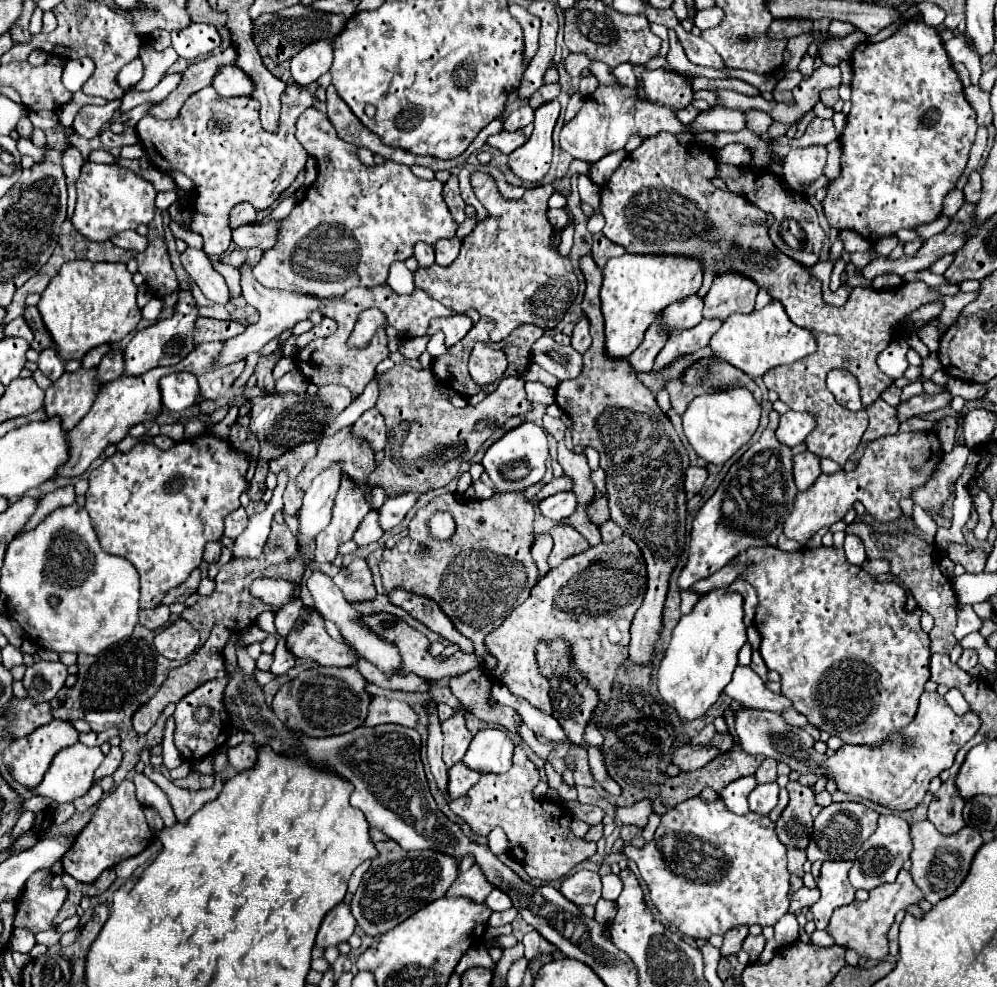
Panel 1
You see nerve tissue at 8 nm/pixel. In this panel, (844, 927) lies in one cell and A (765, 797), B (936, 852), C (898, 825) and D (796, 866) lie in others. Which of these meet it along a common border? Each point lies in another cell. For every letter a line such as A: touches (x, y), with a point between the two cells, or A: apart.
A: apart
B: touches (916, 884)
C: touches (886, 882)
D: apart

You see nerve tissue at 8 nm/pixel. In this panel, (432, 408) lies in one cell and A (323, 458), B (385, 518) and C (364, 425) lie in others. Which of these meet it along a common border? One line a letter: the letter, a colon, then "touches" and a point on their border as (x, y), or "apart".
A: touches (368, 477)
B: touches (404, 493)
C: touches (385, 425)

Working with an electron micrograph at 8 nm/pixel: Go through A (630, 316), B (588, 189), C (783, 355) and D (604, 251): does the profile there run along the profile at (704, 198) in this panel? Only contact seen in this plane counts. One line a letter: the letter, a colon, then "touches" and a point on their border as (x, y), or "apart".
A: touches (670, 254)
B: touches (599, 199)
C: touches (796, 326)
D: touches (613, 242)

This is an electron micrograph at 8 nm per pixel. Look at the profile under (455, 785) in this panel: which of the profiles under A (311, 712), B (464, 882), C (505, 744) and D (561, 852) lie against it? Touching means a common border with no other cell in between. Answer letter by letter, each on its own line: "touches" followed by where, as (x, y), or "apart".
A: apart
B: apart
C: touches (470, 769)
D: touches (468, 790)

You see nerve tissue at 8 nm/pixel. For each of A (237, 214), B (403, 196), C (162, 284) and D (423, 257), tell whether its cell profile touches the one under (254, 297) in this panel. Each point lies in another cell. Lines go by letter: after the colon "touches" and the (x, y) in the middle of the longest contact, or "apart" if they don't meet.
A: apart
B: touches (286, 290)
C: apart
D: apart

